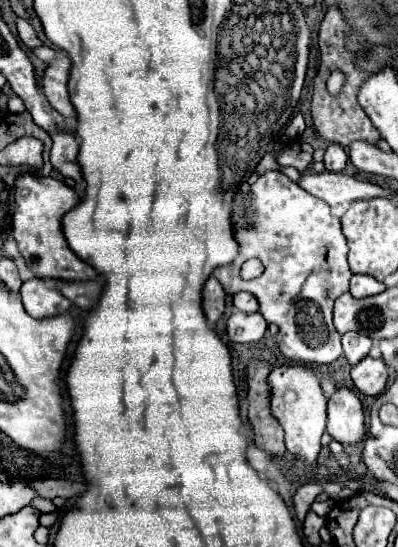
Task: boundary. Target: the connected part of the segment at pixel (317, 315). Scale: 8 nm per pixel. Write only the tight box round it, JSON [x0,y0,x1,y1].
[213,172,353,364]

